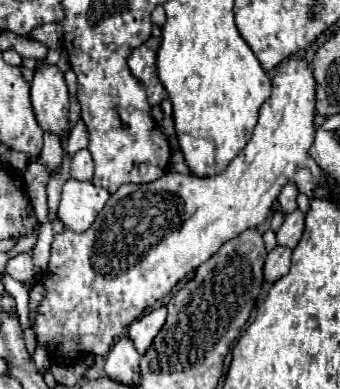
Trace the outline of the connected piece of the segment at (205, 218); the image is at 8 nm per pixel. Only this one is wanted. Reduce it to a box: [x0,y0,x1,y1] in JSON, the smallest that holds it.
[34,56,324,358]

